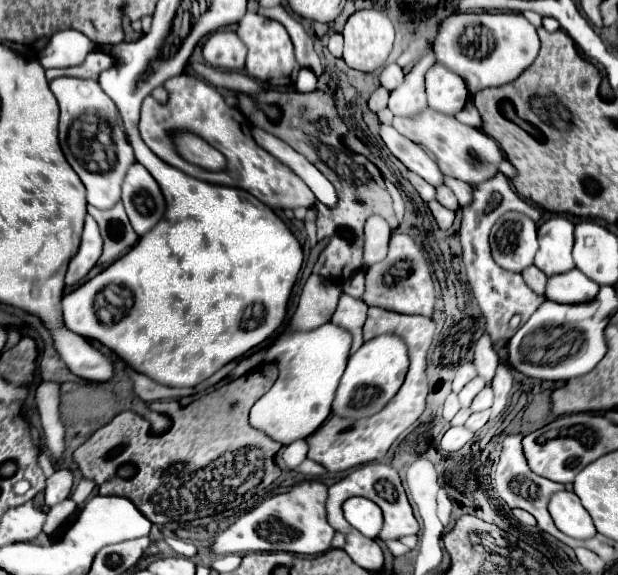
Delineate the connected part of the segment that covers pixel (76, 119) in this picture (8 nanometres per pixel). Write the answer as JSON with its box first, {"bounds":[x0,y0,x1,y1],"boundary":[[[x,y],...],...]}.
{"bounds":[50,77,136,209],"boundary":[[[58,77],[50,81],[50,89],[60,105],[60,147],[86,185],[88,203],[98,209],[112,209],[120,201],[120,187],[128,167],[136,163],[114,101],[92,79]]]}

